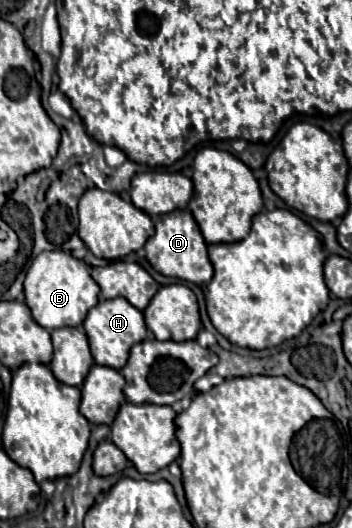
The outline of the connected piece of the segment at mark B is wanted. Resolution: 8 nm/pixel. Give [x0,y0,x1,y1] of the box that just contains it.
[24,251,100,329]

